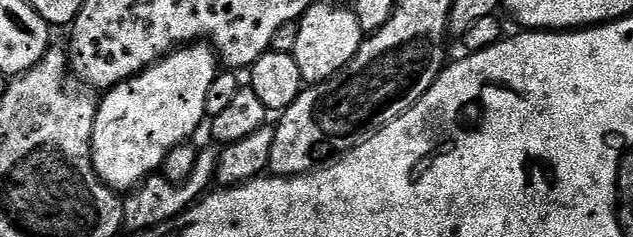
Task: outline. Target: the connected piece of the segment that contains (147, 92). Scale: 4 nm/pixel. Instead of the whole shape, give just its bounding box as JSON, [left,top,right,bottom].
[91,44,217,192]

